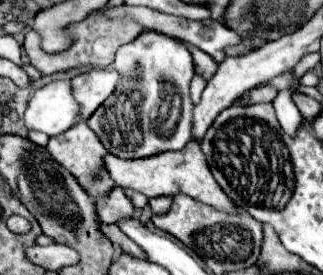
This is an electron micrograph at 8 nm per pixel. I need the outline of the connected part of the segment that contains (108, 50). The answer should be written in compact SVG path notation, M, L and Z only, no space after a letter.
M88 16L82 22L76 22L72 26L68 26L64 32L66 36L70 36L72 44L70 48L66 48L64 52L58 54L48 54L40 48L40 40L36 42L36 38L30 38L30 30L26 32L24 38L24 52L30 60L30 64L40 72L40 74L54 74L54 72L62 72L68 68L78 68L78 66L94 66L94 68L106 68L114 62L114 54L118 50L120 44L126 44L130 40L134 40L140 34L142 26L130 20L104 20L104 18L96 18L96 16Z

